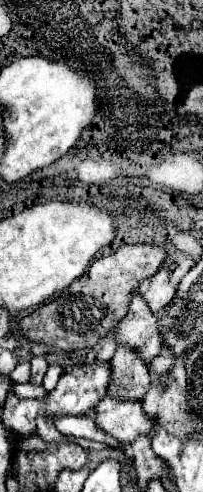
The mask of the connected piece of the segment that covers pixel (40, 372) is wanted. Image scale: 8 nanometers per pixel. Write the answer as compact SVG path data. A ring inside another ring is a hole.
M40 355L40 357L32 357L32 383L36 383L36 385L42 385L42 377L44 377L44 373L46 373L46 369L48 369L48 361Z

